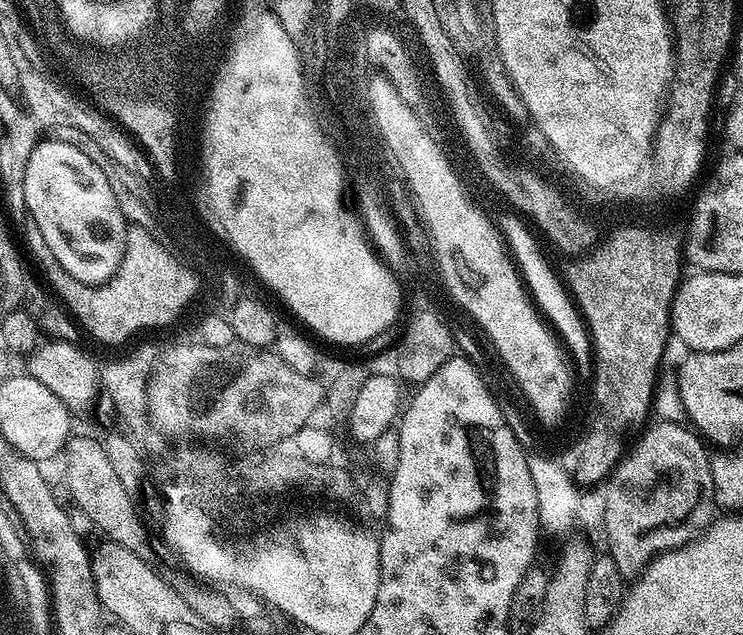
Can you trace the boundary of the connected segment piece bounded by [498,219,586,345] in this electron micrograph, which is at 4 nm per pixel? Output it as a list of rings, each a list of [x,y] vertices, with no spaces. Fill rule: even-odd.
[[[501,219],[498,228],[520,269],[521,277],[537,309],[543,313],[547,323],[558,333],[559,339],[565,345],[572,344],[575,340],[585,339],[586,325],[574,303],[573,297],[566,291],[565,285],[564,288],[560,285],[559,278],[548,269],[548,264],[544,261],[544,256],[540,253],[535,238],[528,233],[529,225],[527,223],[516,223],[516,220],[513,219],[510,221]]]

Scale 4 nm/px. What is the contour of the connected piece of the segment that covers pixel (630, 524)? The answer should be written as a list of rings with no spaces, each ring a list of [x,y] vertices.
[[[671,420],[649,423],[616,463],[616,469],[608,475],[607,480],[612,488],[606,499],[602,532],[603,535],[608,535],[607,555],[614,558],[614,566],[618,566],[618,570],[626,578],[639,577],[663,552],[673,552],[675,548],[691,544],[697,536],[708,531],[708,525],[713,523],[717,515],[716,487],[712,477],[710,452],[707,452],[709,449],[691,427],[681,424]]]

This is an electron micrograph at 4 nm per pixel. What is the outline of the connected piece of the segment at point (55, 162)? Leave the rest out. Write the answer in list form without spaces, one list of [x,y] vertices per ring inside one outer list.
[[[55,138],[40,140],[33,152],[29,154],[29,161],[26,162],[25,200],[22,204],[25,209],[28,208],[33,222],[36,223],[37,230],[40,231],[41,238],[44,239],[43,247],[48,253],[54,254],[57,264],[62,265],[76,281],[82,284],[102,284],[116,273],[120,259],[124,256],[124,233],[126,231],[124,212],[119,209],[118,202],[115,201],[114,190],[110,190],[110,182],[106,178],[106,174],[89,156],[82,154],[82,150],[78,150],[78,146],[67,144],[65,140]]]

